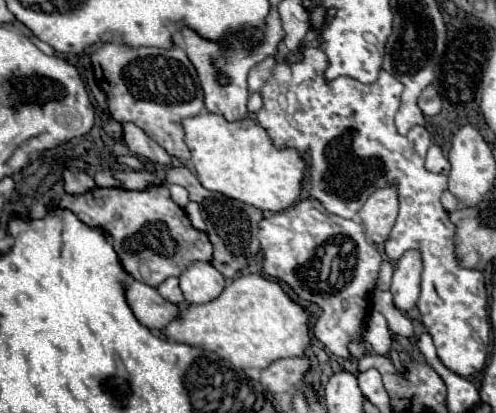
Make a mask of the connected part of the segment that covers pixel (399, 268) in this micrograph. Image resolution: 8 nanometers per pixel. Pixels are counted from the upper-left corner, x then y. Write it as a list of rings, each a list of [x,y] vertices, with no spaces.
[[[407,251],[399,263],[395,263],[391,293],[395,299],[395,305],[401,311],[409,311],[415,307],[419,299],[419,279],[423,273],[423,261],[419,259],[419,251]]]

